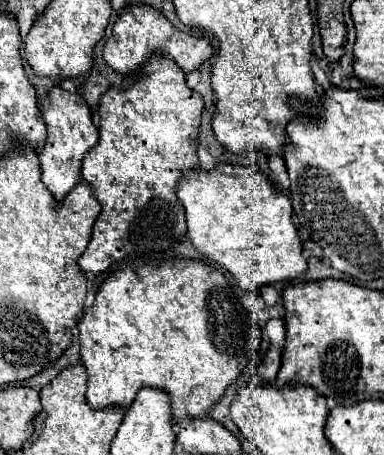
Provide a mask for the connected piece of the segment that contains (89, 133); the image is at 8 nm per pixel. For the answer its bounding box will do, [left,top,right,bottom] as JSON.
[38,85,98,201]

